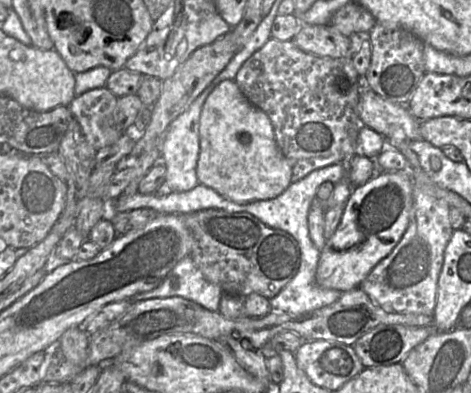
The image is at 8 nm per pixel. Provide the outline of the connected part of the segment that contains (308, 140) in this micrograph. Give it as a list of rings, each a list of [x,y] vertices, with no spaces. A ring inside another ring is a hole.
[[[270,38],[244,62],[234,81],[246,99],[269,117],[276,143],[291,166],[291,182],[304,178],[313,170],[342,163],[352,152],[353,142],[357,144],[361,125],[358,90],[363,78],[353,66],[352,58],[319,57],[302,51],[293,41]]]

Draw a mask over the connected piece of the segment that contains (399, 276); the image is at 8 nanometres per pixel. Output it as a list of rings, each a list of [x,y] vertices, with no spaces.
[[[414,188],[413,211],[403,236],[357,288],[361,288],[385,310],[432,315],[436,305],[437,281],[443,264],[444,251],[454,231],[449,212],[450,206],[445,201]]]

